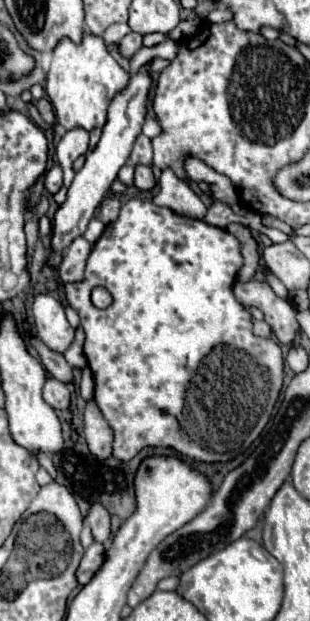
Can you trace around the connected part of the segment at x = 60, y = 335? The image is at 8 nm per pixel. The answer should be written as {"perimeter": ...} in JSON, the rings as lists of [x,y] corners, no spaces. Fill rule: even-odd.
{"perimeter":[[[38,294],[32,304],[32,314],[36,322],[36,336],[50,350],[64,354],[74,340],[74,328],[66,320],[62,302],[52,294]]]}

